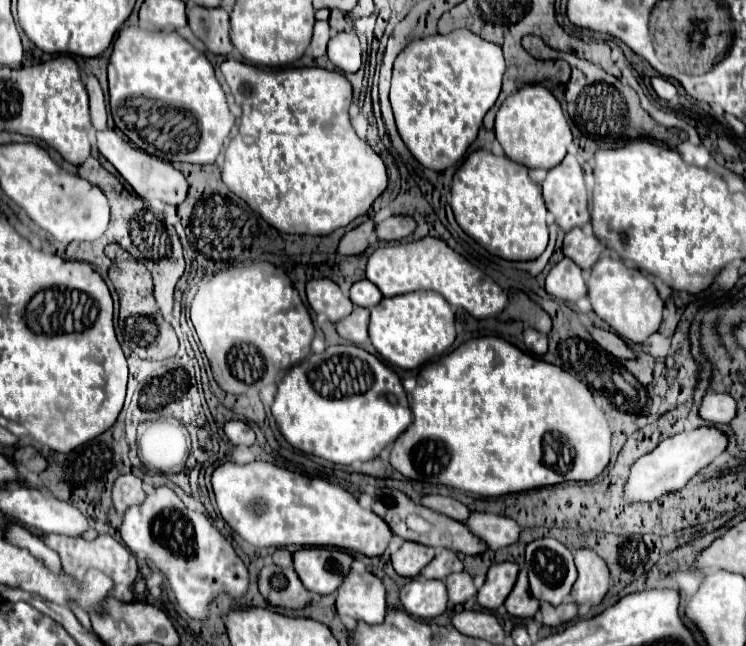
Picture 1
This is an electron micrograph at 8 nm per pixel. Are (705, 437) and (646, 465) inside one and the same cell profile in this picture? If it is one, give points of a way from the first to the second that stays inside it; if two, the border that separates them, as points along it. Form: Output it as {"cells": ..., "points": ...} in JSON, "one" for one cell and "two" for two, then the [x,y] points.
{"cells":"one","points":[[677,459]]}

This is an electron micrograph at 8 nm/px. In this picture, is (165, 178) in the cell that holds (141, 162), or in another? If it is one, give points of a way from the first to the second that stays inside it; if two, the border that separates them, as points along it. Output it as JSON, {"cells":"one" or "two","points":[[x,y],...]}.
{"cells":"one","points":[[152,173]]}

